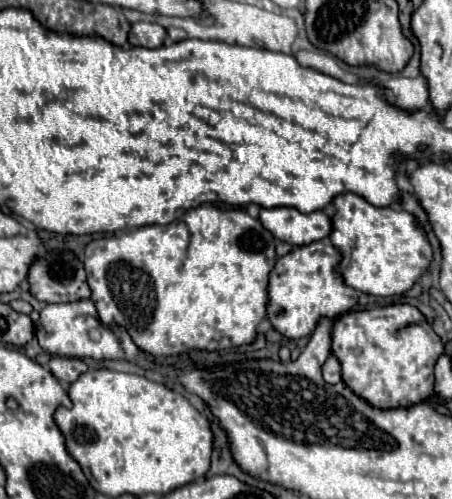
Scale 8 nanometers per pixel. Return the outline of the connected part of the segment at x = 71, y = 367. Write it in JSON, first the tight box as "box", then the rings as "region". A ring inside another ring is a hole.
{"box":[50,356,88,384],"region":[[[54,356],[50,362],[50,372],[58,378],[58,380],[64,380],[68,384],[72,384],[82,372],[88,370],[88,366],[78,360],[78,358],[60,358],[60,356]]]}

